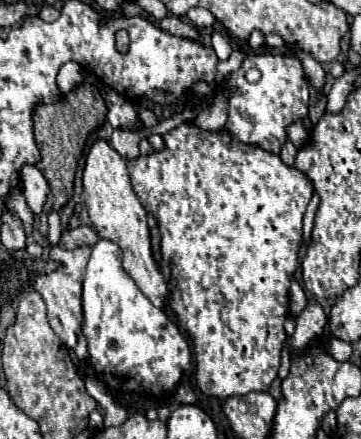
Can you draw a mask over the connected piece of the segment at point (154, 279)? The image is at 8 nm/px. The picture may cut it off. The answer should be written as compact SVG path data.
M102 140L94 142L94 146L90 148L90 152L86 156L84 194L86 194L84 204L88 208L90 220L94 224L94 230L98 232L98 236L104 240L112 240L114 244L118 244L122 248L124 270L132 276L132 280L138 284L138 288L148 296L148 300L156 308L166 310L168 284L152 256L146 210L132 190L124 158L108 142L102 142Z

